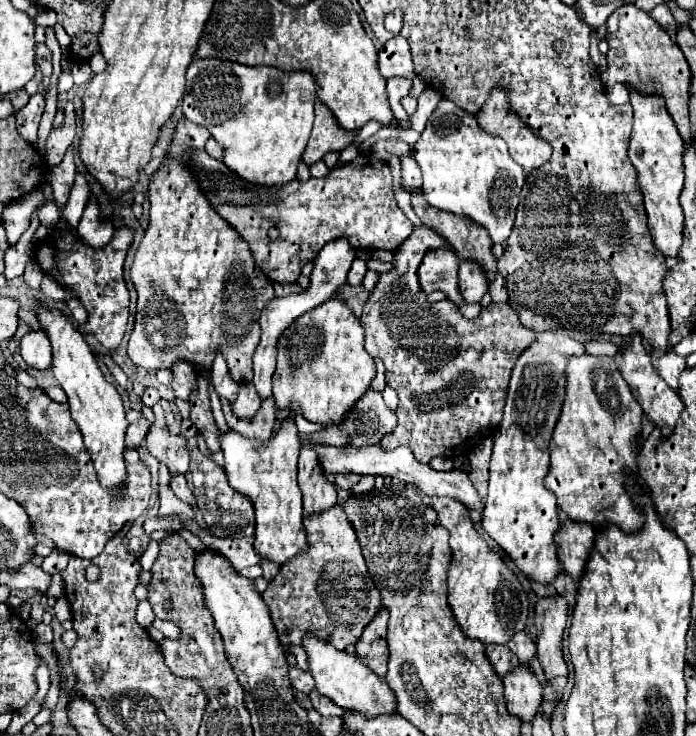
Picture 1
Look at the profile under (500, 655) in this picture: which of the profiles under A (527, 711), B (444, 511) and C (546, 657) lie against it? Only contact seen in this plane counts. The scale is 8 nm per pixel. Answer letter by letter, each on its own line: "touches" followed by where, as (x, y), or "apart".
A: touches (510, 671)
B: touches (496, 644)
C: apart

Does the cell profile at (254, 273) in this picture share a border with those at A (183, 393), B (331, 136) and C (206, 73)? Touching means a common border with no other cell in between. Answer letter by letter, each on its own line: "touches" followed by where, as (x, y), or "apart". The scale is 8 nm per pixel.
A: touches (185, 361)
B: apart
C: touches (198, 124)

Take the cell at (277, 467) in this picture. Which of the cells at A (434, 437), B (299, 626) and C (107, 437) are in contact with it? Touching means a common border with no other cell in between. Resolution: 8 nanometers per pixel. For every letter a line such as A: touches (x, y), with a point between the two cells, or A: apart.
A: apart
B: touches (306, 541)
C: apart

